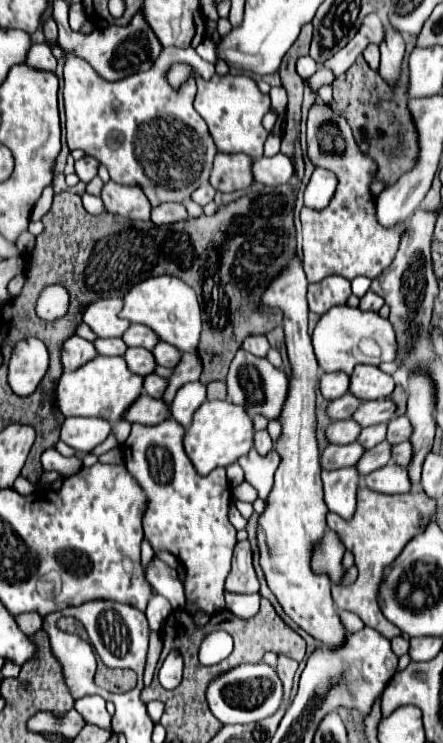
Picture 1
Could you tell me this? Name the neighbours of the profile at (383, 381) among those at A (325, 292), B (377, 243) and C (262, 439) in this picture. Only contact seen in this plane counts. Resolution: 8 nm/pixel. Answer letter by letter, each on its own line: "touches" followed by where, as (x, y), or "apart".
A: apart
B: apart
C: apart

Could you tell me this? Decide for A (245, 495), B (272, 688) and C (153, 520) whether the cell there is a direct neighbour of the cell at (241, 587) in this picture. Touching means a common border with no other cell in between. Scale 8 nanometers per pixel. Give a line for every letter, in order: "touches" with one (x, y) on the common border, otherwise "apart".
A: apart
B: apart
C: touches (230, 566)

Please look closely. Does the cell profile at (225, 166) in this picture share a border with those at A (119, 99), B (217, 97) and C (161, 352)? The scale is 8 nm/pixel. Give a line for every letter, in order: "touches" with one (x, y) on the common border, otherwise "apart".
A: touches (212, 166)
B: touches (236, 152)
C: apart

